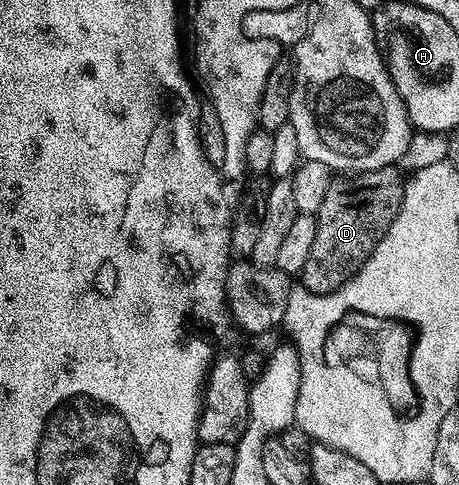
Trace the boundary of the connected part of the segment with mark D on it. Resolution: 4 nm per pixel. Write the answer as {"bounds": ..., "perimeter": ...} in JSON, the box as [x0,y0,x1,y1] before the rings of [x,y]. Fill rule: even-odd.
{"bounds":[299,165,406,293],"perimeter":[[[388,165],[348,179],[330,180],[327,196],[316,213],[315,244],[299,274],[300,284],[312,293],[334,293],[357,276],[391,223],[399,215],[406,178],[400,168]]]}

